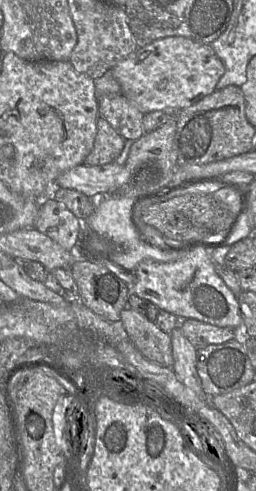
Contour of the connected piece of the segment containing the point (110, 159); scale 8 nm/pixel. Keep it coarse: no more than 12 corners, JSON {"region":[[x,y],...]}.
{"region":[[98,117],[94,146],[84,163],[113,163],[125,139]]}

